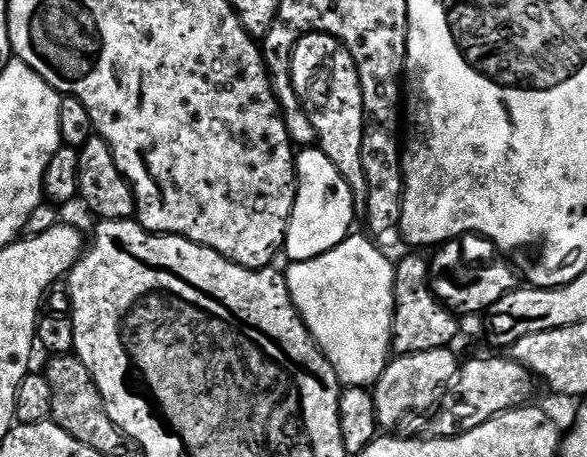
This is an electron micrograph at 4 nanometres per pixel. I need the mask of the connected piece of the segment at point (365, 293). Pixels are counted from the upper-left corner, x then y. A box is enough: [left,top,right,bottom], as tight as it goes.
[286,232,396,387]

